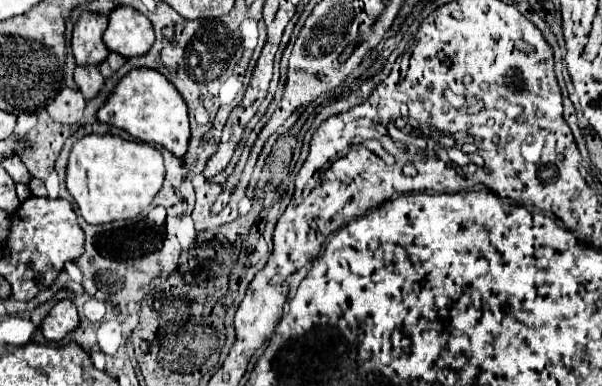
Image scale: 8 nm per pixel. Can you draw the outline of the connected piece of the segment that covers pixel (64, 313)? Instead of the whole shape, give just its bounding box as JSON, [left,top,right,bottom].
[41,299,79,343]

